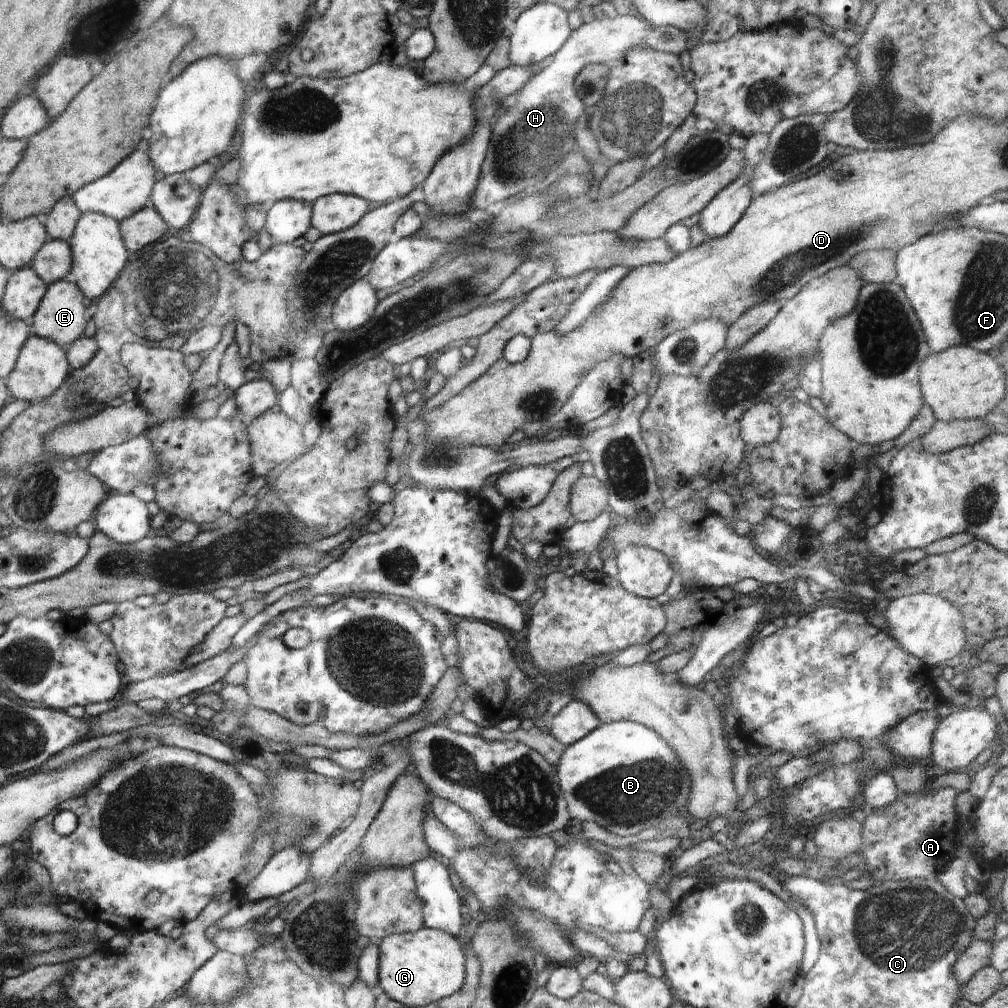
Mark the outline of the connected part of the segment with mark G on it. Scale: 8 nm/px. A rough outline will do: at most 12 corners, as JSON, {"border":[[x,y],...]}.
{"border":[[424,926],[386,935],[378,990],[409,1007],[458,992],[465,952]]}

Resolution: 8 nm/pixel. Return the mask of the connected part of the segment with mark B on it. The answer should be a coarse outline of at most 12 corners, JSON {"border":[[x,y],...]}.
{"border":[[634,721],[556,767],[569,815],[620,836],[684,811],[691,780]]}

